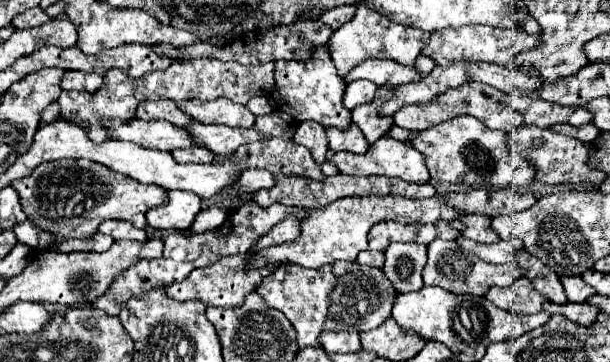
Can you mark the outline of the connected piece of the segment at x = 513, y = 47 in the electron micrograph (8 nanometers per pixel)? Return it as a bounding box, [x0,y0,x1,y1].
[421,25,541,65]

